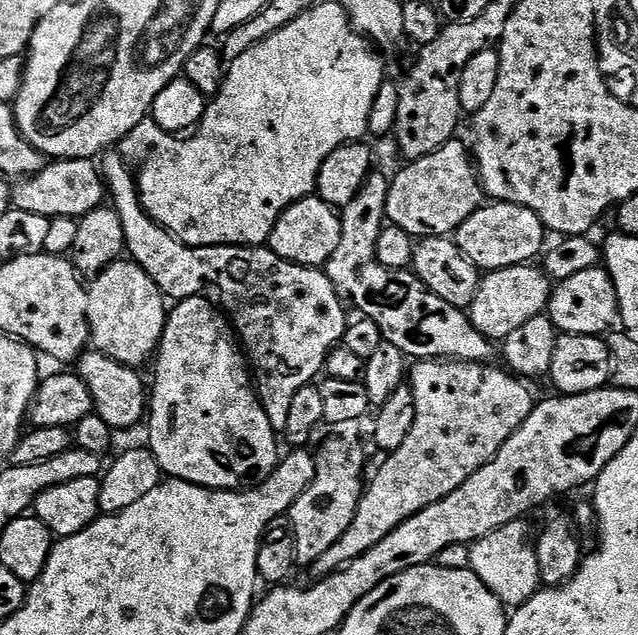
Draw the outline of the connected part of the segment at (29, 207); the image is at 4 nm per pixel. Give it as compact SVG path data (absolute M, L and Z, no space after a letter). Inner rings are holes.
M52 160L35 176L25 176L12 192L11 207L49 218L79 218L101 207L106 200L106 185L92 160Z

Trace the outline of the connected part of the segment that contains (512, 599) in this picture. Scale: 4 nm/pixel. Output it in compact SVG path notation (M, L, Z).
M527 519L515 520L486 534L481 540L474 541L470 546L468 567L499 598L501 604L512 610L526 603L542 587L536 545L530 542L534 532L528 529L528 523Z

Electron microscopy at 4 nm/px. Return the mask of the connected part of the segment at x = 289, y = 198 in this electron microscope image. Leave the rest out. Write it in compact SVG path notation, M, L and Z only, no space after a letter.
M340 3L319 4L309 8L298 18L294 18L294 22L290 22L290 26L282 26L282 30L278 30L274 34L270 34L270 38L258 42L258 46L246 50L246 54L242 54L242 58L231 61L227 65L226 75L220 84L219 92L211 97L210 103L205 107L204 116L192 134L196 136L162 138L160 127L156 121L145 118L138 126L134 126L134 130L129 136L125 136L120 141L118 151L125 160L129 162L144 160L140 164L140 172L138 168L138 187L140 201L147 210L149 218L191 248L222 246L223 244L233 246L267 245L278 218L282 218L285 210L294 202L305 200L315 193L318 170L322 170L322 162L326 162L326 158L330 158L330 154L334 154L334 150L338 150L343 144L360 142L365 139L364 135L368 132L368 119L372 116L372 107L375 106L376 99L380 96L380 87L384 84L384 64L368 49L369 41L352 27L352 20Z

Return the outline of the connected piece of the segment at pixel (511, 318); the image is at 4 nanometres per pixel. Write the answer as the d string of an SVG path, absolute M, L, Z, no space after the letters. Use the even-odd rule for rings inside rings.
M531 263L515 264L487 273L481 279L480 289L470 309L472 325L489 340L502 342L507 336L514 334L518 326L530 322L530 318L541 315L547 309L553 287L553 281L543 267L533 266Z

